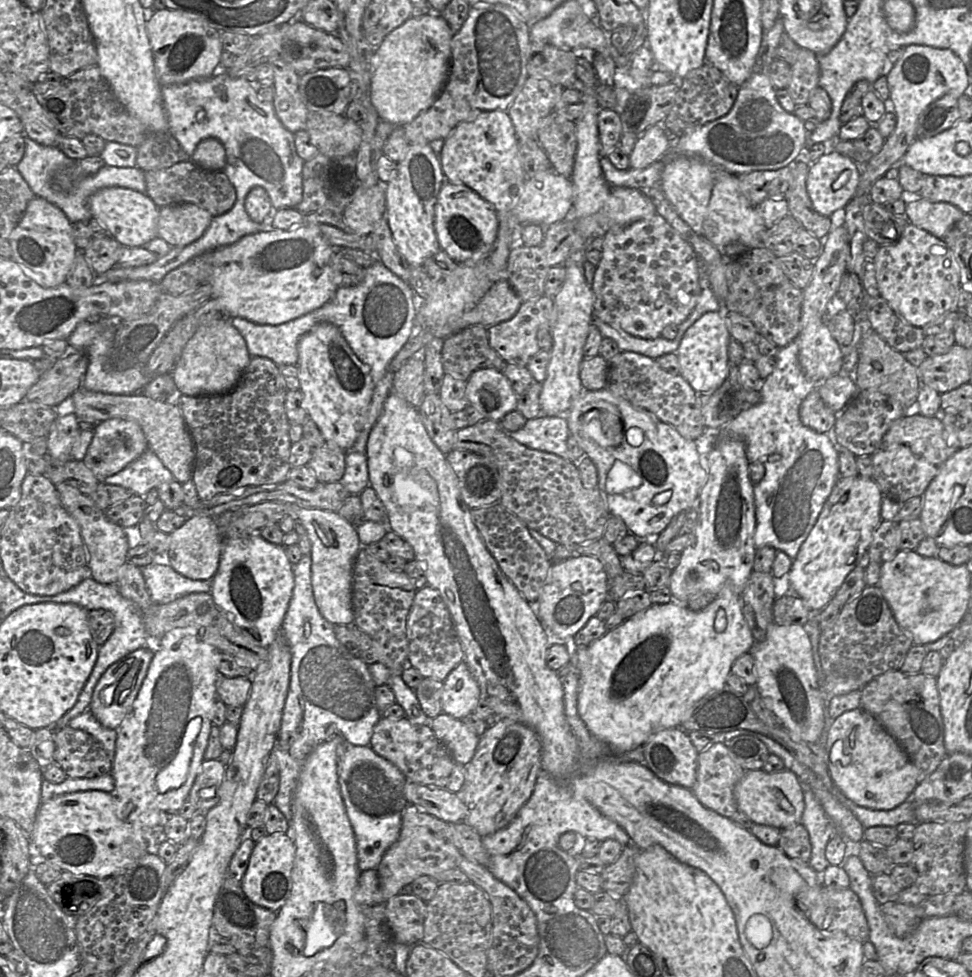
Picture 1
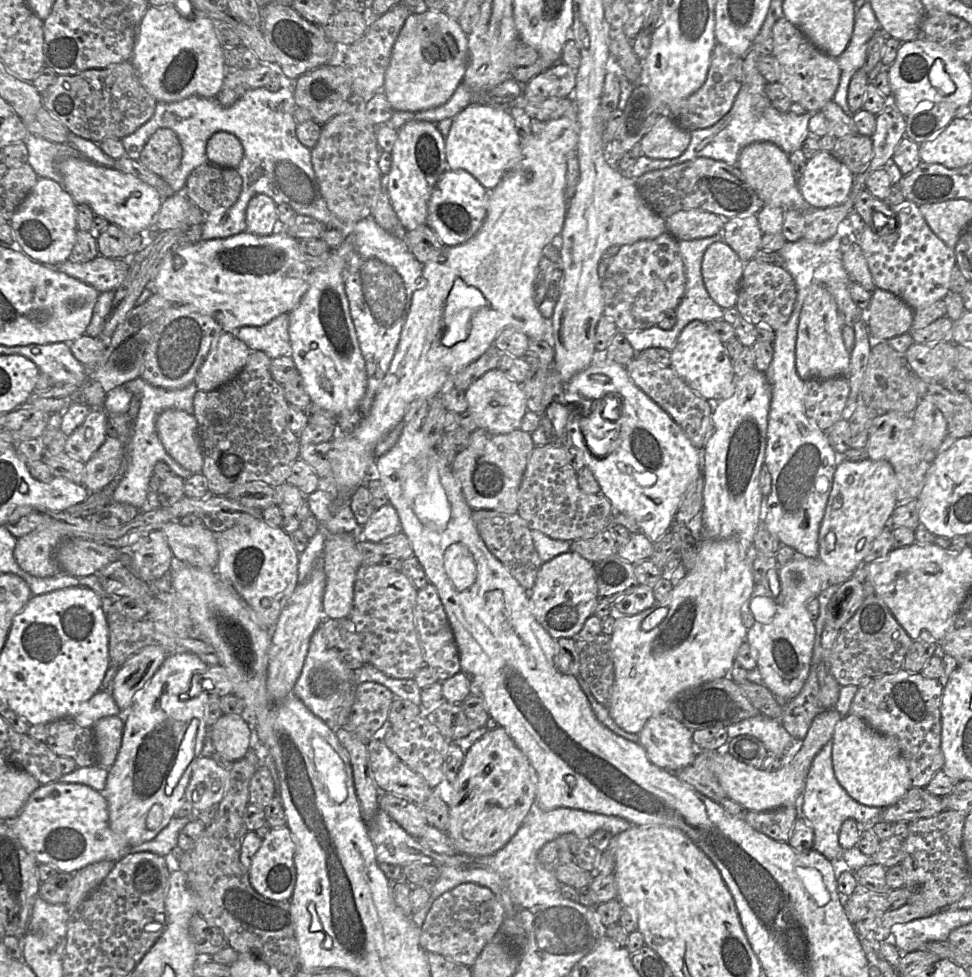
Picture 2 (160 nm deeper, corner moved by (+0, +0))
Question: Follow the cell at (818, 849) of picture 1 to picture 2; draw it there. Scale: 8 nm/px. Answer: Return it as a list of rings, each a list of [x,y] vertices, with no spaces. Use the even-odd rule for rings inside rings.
[[[832,740],[828,741],[816,754],[811,763],[804,787],[801,816],[811,826],[814,833],[813,849],[834,860],[843,851],[839,844],[839,831],[846,819],[852,818],[862,827],[871,827],[881,820],[884,809],[858,803],[840,785],[833,770]]]

